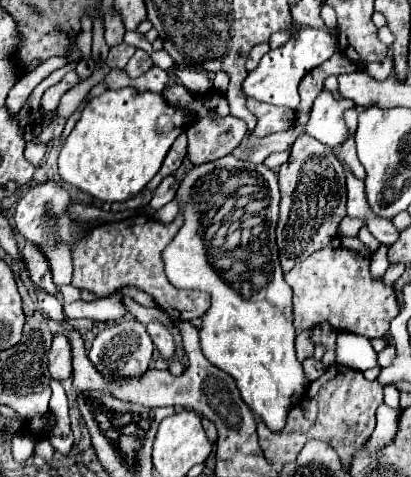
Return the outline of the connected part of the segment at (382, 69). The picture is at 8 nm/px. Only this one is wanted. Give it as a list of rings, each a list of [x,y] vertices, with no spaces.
[[[385,57],[383,63],[371,63],[371,65],[363,65],[361,71],[365,71],[369,77],[373,77],[375,81],[383,81],[391,75],[391,57]]]

